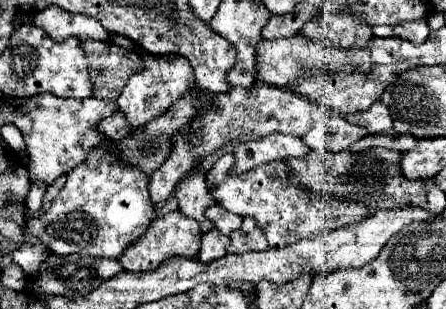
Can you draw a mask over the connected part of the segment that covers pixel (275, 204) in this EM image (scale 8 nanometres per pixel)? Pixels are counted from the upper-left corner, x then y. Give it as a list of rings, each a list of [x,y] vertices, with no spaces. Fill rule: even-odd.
[[[225,153],[217,159],[213,169],[207,173],[207,187],[215,201],[231,213],[241,217],[249,215],[263,229],[269,247],[287,247],[293,241],[311,237],[315,233],[331,231],[335,227],[351,227],[351,223],[359,223],[373,211],[359,205],[355,199],[335,199],[335,195],[307,195],[299,185],[291,181],[291,167],[285,161],[273,161],[261,165],[243,175],[231,173],[235,163],[233,153]]]

